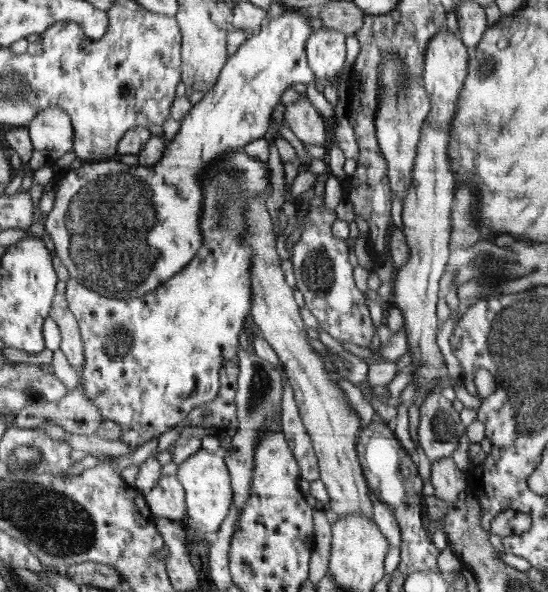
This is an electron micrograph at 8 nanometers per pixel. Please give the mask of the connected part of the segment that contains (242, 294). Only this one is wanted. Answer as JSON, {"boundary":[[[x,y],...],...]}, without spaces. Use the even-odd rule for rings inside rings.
{"boundary":[[[240,148],[232,155],[224,156],[202,180],[203,215],[199,229],[202,229],[203,232],[203,245],[200,247],[198,253],[196,253],[194,259],[190,261],[190,264],[184,267],[178,275],[172,276],[164,285],[156,288],[155,292],[150,292],[146,296],[136,297],[136,299],[126,301],[103,297],[102,294],[95,293],[95,290],[88,289],[87,286],[82,285],[74,278],[67,281],[66,301],[68,301],[68,309],[72,311],[76,323],[78,323],[80,337],[82,337],[82,349],[84,349],[82,354],[84,364],[82,364],[80,380],[82,380],[85,394],[87,398],[90,399],[90,402],[99,409],[103,420],[111,419],[120,424],[120,429],[122,429],[120,443],[130,445],[130,449],[132,449],[133,452],[138,451],[143,445],[150,444],[151,441],[158,441],[163,433],[174,429],[180,429],[183,420],[192,409],[214,401],[220,387],[218,372],[220,372],[220,369],[224,368],[224,364],[226,364],[228,360],[237,357],[240,333],[245,331],[244,325],[246,325],[246,317],[248,317],[248,313],[250,313],[250,307],[254,304],[254,295],[252,294],[251,286],[251,263],[255,253],[250,246],[244,245],[241,242],[241,235],[247,233],[245,212],[247,212],[249,201],[255,197],[256,193],[264,193],[266,185],[269,183],[266,166],[259,158],[248,156],[248,153]]]}

